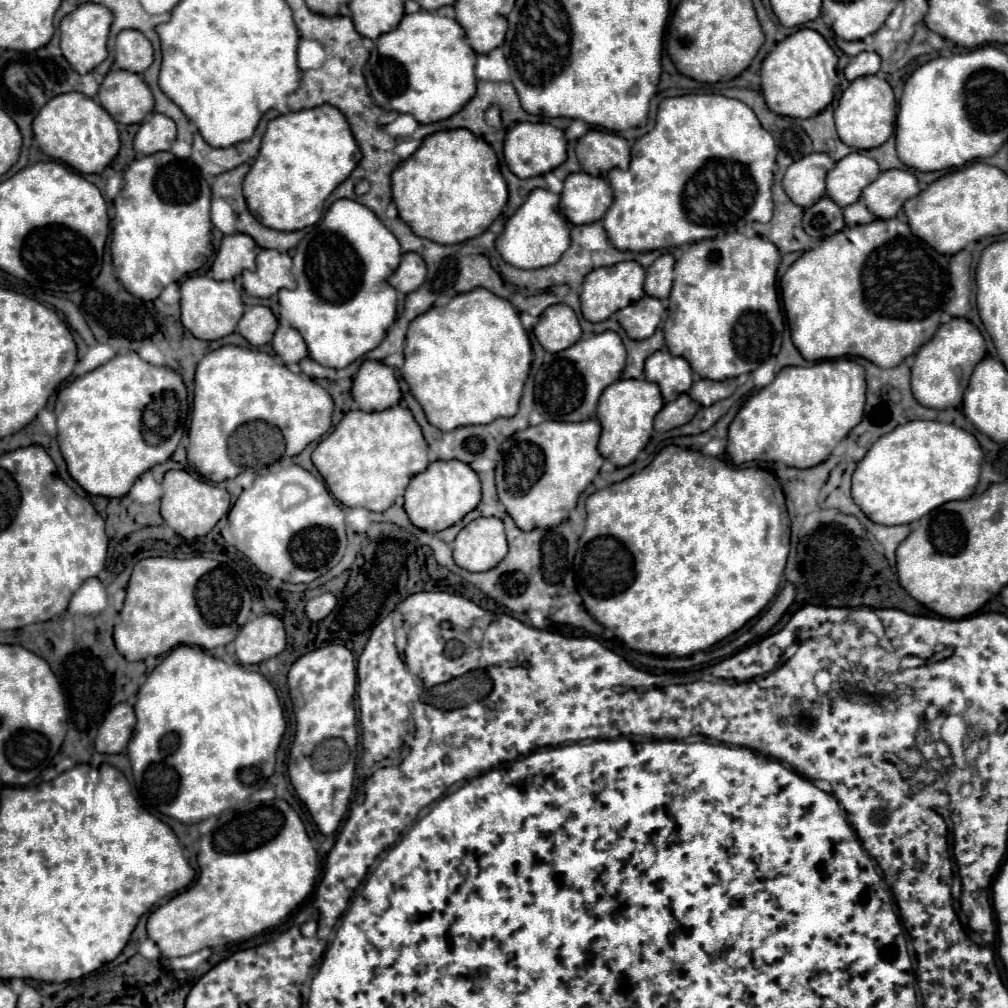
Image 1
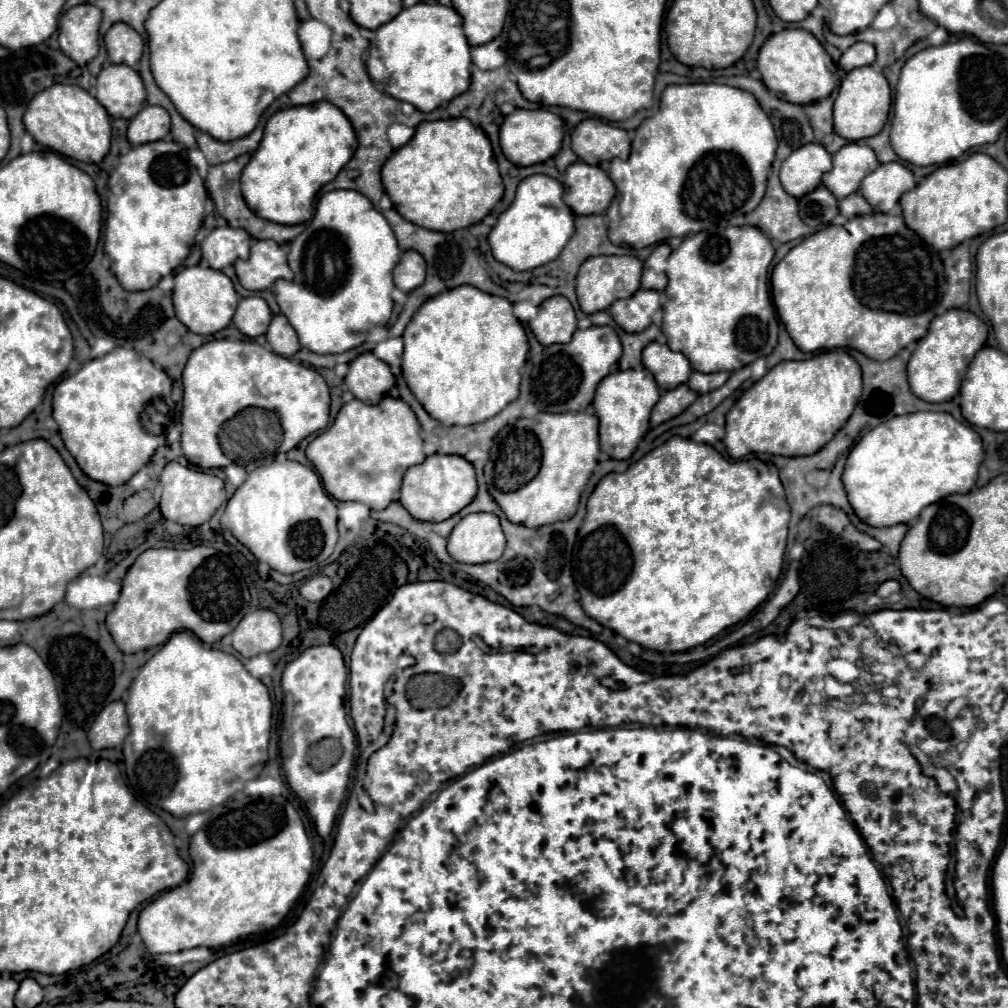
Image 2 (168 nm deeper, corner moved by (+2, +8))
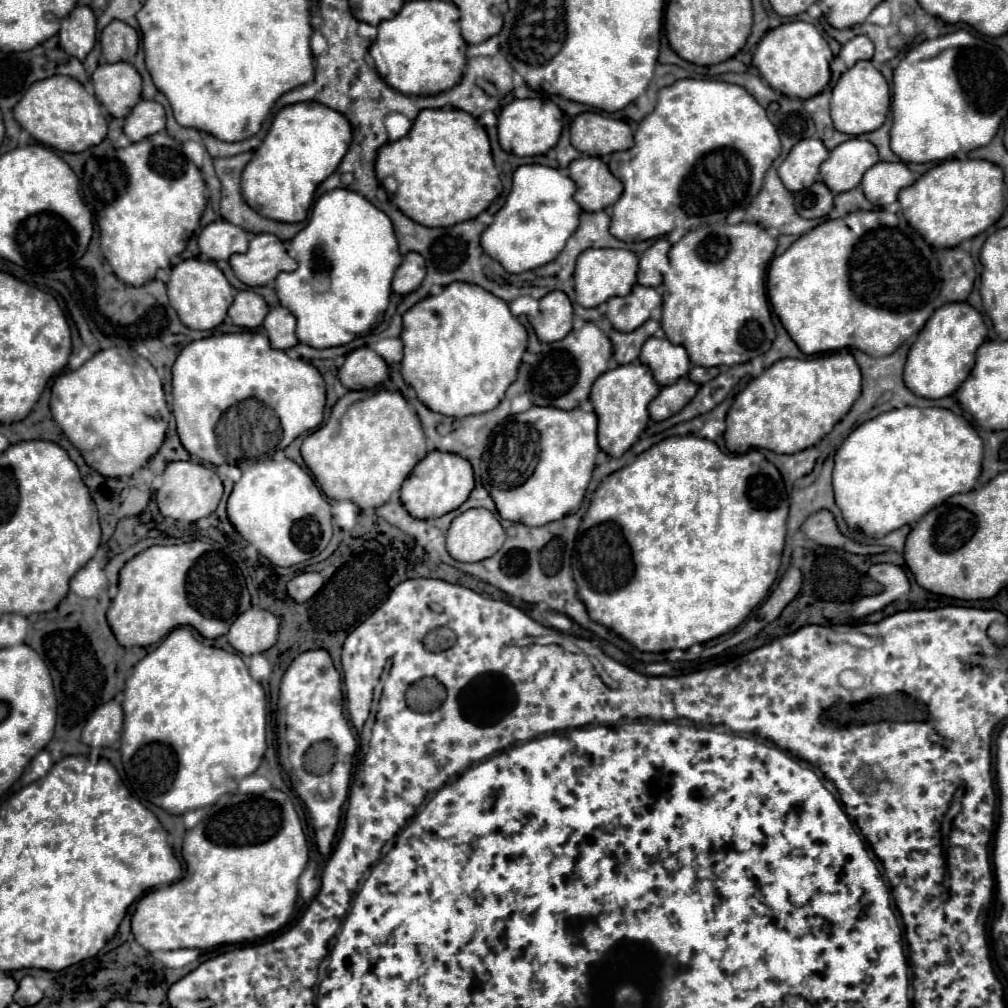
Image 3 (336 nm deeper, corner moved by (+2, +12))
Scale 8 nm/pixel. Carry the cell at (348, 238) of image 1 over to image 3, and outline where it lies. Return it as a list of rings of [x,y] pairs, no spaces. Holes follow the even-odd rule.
[[[336,188],[322,194],[312,208],[308,226],[290,242],[288,254],[298,262],[298,268],[294,272],[278,274],[274,288],[280,304],[296,316],[296,336],[302,344],[312,348],[344,346],[356,336],[370,332],[384,316],[392,294],[392,276],[402,260],[402,254],[398,252],[390,218],[358,192]]]

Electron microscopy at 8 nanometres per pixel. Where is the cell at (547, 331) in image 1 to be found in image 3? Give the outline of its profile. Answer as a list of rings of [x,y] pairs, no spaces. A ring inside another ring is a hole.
[[[550,292],[540,298],[538,318],[530,318],[530,324],[540,342],[562,340],[572,330],[572,302],[564,292]]]

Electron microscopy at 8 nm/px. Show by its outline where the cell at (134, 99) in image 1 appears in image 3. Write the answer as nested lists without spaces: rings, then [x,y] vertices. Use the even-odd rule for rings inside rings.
[[[128,62],[100,64],[92,74],[92,84],[98,102],[114,118],[128,116],[130,108],[142,100],[142,78]]]

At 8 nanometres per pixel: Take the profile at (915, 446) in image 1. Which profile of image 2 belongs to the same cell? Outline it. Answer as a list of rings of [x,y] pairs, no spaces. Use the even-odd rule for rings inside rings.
[[[914,412],[904,416],[894,416],[876,428],[868,430],[856,446],[850,450],[842,474],[844,490],[848,494],[848,502],[854,508],[856,516],[868,526],[882,528],[894,524],[910,524],[918,518],[920,510],[950,496],[950,494],[966,494],[972,490],[978,478],[978,466],[984,458],[982,440],[972,430],[958,422],[948,412]]]

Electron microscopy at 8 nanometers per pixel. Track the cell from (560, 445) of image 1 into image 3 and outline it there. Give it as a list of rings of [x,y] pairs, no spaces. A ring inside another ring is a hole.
[[[532,406],[530,410],[506,418],[500,426],[496,426],[492,434],[492,442],[486,448],[482,460],[482,484],[490,492],[492,500],[496,502],[498,514],[504,520],[520,522],[526,526],[544,526],[546,522],[560,520],[568,514],[574,514],[584,498],[584,492],[590,484],[592,470],[596,464],[598,448],[598,420],[594,412],[584,412],[580,407],[574,410],[560,410],[560,408],[540,408]]]

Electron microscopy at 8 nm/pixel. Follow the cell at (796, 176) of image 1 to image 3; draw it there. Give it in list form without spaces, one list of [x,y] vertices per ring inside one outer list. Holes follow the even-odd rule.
[[[820,138],[800,140],[778,168],[778,176],[790,192],[798,192],[816,182],[820,164],[826,160],[828,150]]]

